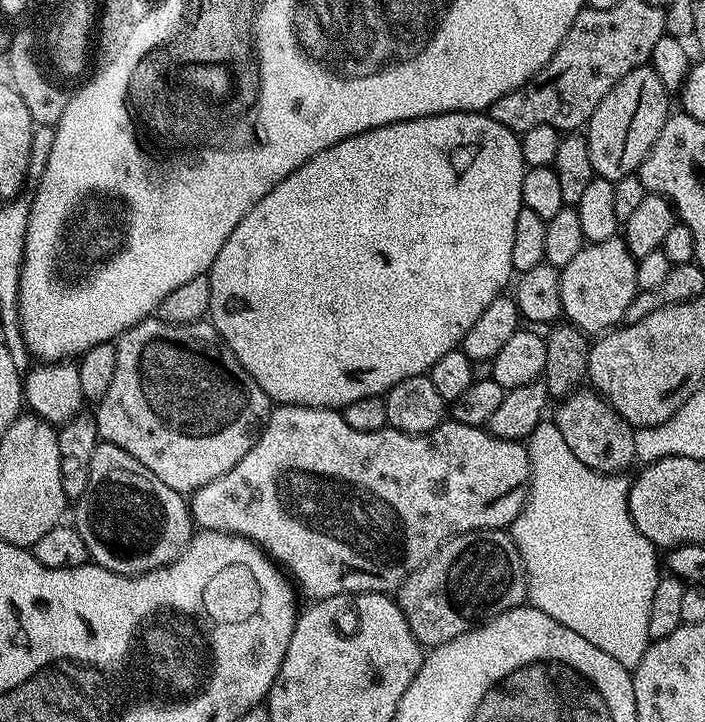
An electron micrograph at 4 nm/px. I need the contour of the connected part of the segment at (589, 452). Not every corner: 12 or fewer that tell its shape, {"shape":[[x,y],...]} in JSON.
{"shape":[[595,391],[559,401],[562,439],[590,470],[634,464],[634,429]]}

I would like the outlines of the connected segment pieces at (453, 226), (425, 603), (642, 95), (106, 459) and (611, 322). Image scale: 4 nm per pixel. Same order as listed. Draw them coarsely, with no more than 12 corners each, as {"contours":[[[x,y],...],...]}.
{"contours":[[[484,112],[346,138],[207,273],[269,401],[431,373],[513,279]],[[503,528],[447,540],[394,599],[431,650],[521,607]],[[651,66],[630,70],[586,125],[596,176],[639,169],[668,121]],[[97,444],[74,526],[91,563],[141,576],[194,535],[189,501]],[[619,235],[560,269],[563,319],[617,327],[638,291]]]}

